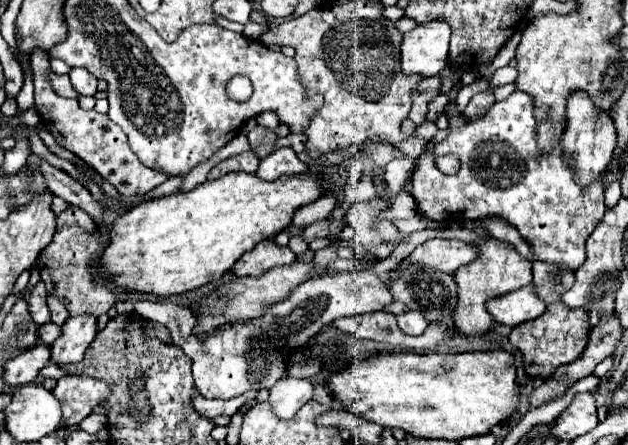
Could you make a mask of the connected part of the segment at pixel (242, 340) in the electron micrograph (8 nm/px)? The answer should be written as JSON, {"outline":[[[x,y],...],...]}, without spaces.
{"outline":[[[371,269],[339,271],[337,275],[321,275],[301,283],[285,303],[275,303],[259,319],[225,323],[217,331],[207,335],[187,335],[185,339],[173,339],[193,361],[195,387],[205,399],[233,399],[245,391],[261,391],[273,387],[285,377],[285,351],[301,347],[321,327],[333,323],[339,317],[361,315],[369,311],[381,311],[393,301],[387,285]]]}

